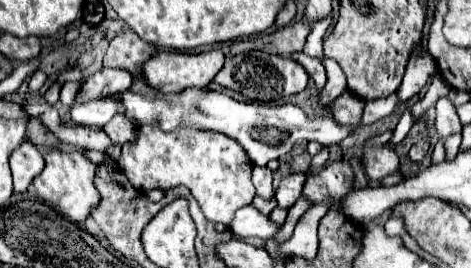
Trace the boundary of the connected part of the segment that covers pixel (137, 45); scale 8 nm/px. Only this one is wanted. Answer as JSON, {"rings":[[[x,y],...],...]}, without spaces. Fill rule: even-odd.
{"rings":[[[122,31],[116,35],[106,51],[104,67],[118,67],[128,69],[134,75],[140,73],[140,65],[154,55],[154,47],[142,41],[134,31]]]}

